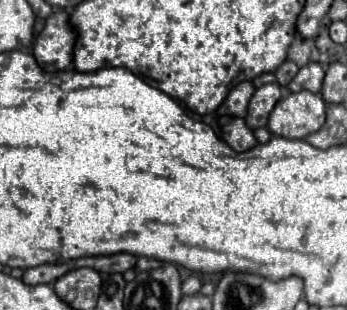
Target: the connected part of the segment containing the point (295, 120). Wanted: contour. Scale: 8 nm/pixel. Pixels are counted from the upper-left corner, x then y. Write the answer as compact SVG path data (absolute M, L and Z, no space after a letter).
M296 92L282 98L270 118L268 118L268 130L274 136L302 140L308 134L322 128L326 122L326 104L318 94L312 92Z

